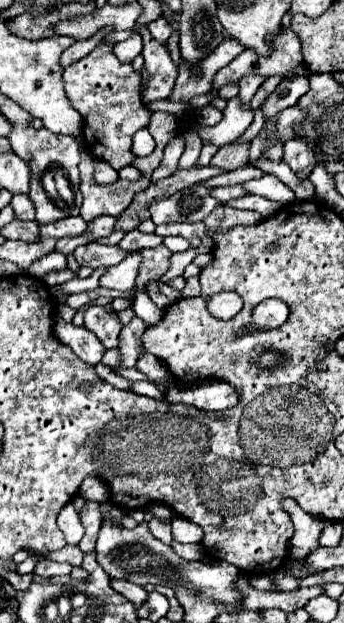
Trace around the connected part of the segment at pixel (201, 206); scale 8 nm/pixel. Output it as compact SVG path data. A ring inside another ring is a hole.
M193 185L173 193L167 199L151 203L149 213L155 225L161 223L199 223L203 221L215 207L217 199L211 197L211 189L207 185Z

